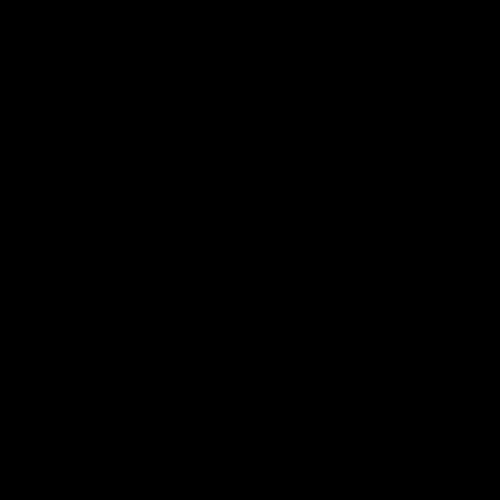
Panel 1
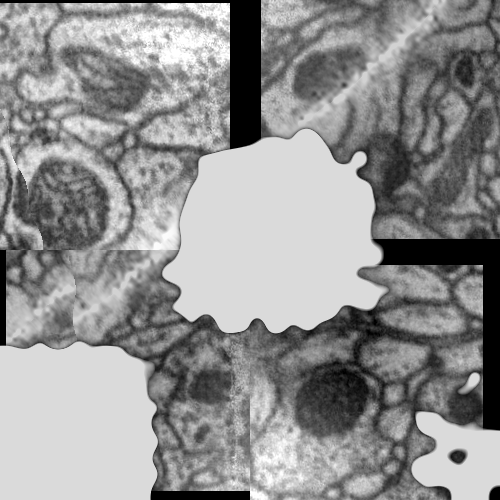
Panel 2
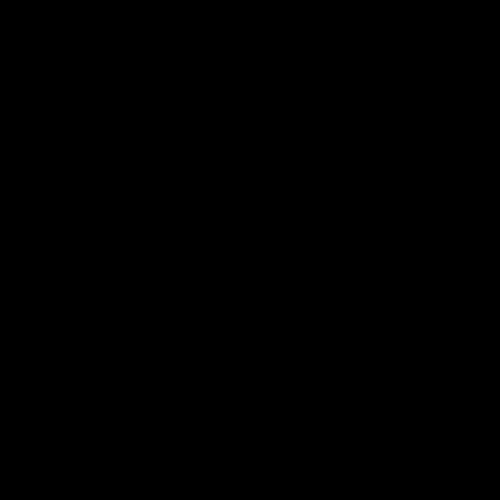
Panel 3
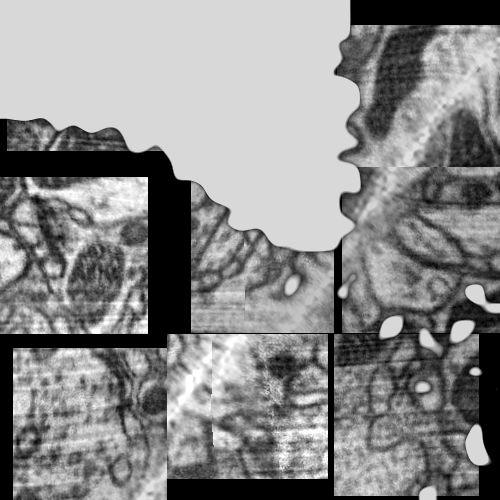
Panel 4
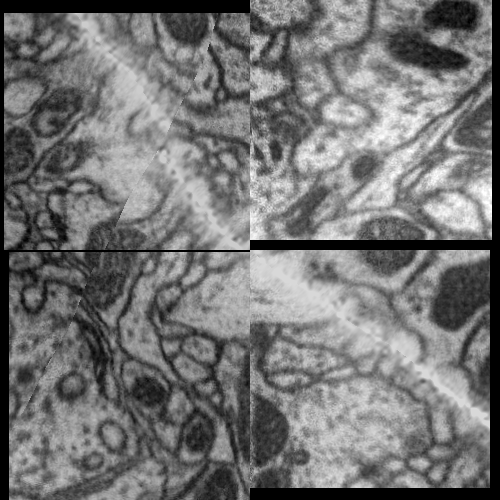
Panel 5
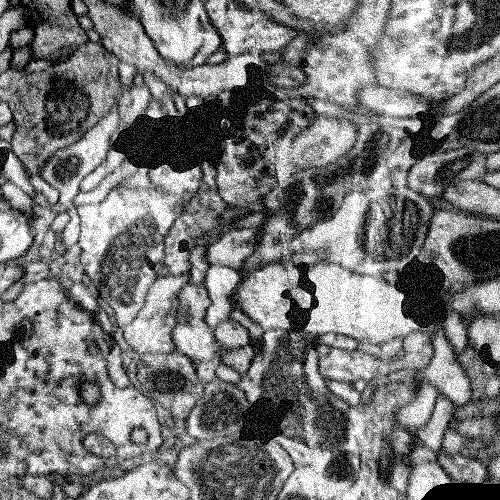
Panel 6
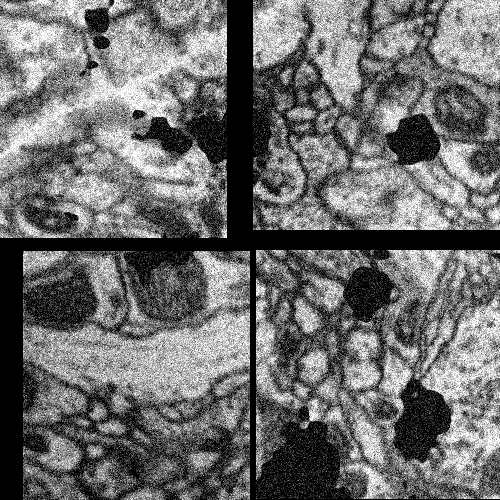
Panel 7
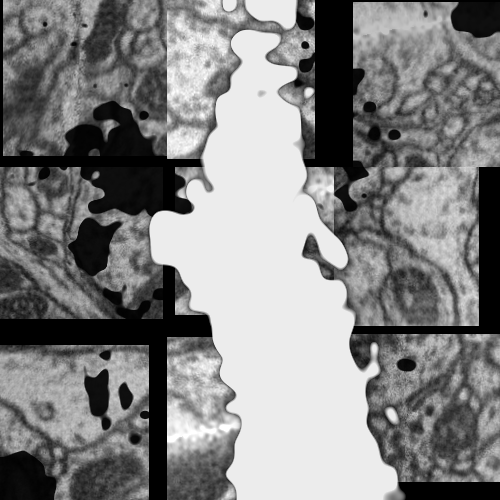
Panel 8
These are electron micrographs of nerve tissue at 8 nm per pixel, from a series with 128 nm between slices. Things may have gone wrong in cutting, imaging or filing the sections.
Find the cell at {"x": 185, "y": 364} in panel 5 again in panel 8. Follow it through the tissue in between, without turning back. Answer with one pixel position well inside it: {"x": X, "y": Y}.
{"x": 20, "y": 207}

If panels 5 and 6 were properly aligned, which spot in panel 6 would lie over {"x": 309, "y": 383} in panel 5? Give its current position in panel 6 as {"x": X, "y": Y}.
{"x": 362, "y": 381}

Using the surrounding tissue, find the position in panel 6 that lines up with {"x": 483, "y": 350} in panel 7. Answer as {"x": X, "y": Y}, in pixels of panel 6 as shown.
{"x": 41, "y": 323}

